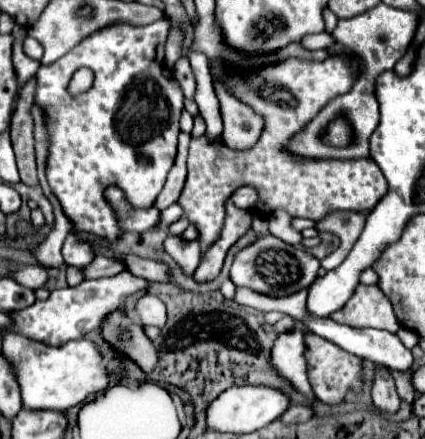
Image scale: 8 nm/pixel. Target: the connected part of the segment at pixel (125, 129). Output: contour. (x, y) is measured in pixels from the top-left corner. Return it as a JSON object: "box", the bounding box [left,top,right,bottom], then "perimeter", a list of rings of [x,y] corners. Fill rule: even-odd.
{"box":[36,16,184,240],"perimeter":[[[164,16],[162,20],[154,22],[154,24],[148,24],[148,26],[132,26],[128,22],[112,22],[100,30],[96,30],[96,34],[90,34],[88,38],[84,38],[84,42],[80,42],[80,46],[74,46],[64,58],[56,60],[54,64],[48,64],[48,66],[40,66],[38,70],[38,88],[36,88],[36,104],[40,104],[46,112],[48,112],[48,130],[50,130],[50,158],[48,158],[48,168],[46,168],[46,174],[48,174],[48,182],[50,182],[50,188],[52,192],[56,194],[56,198],[60,200],[66,216],[74,222],[74,232],[88,232],[88,234],[94,234],[98,238],[106,238],[106,240],[116,240],[120,236],[120,228],[116,224],[116,218],[112,214],[112,208],[108,206],[108,202],[104,200],[104,188],[110,186],[110,184],[116,184],[124,190],[126,198],[136,204],[136,208],[148,208],[154,204],[156,196],[160,194],[164,182],[166,182],[166,176],[174,164],[174,158],[176,158],[176,142],[178,142],[178,132],[180,132],[180,126],[178,126],[178,120],[180,120],[180,110],[182,110],[182,102],[184,102],[184,94],[178,86],[176,80],[168,80],[162,70],[164,70],[164,44],[166,44],[166,38],[168,38],[168,30],[170,30],[170,22],[168,18]],[[78,68],[90,68],[94,72],[94,84],[92,88],[78,96],[78,98],[72,98],[68,92],[66,92],[66,86],[70,82],[70,76],[78,70]]]}

